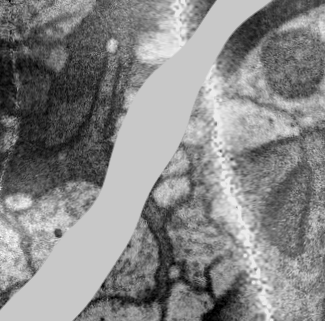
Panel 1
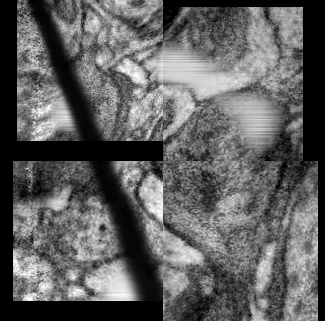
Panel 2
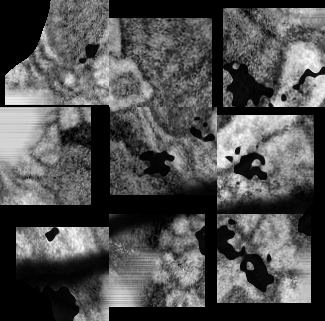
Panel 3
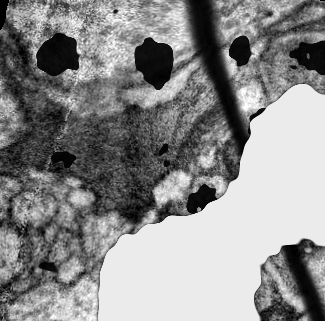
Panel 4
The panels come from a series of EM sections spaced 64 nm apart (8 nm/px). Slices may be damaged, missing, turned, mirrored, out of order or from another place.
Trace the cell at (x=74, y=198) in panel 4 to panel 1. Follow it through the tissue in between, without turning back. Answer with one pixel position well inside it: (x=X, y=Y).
(x=17, y=201)

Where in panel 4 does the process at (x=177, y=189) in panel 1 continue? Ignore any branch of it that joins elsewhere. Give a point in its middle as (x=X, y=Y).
(x=174, y=188)

